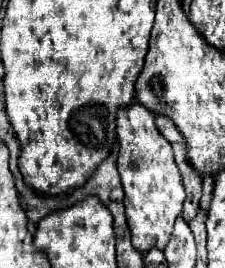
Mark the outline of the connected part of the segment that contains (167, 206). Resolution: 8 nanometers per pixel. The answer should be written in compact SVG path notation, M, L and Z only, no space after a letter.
M142 104L120 108L116 134L120 144L118 172L124 186L126 220L132 232L132 244L140 252L148 252L148 248L164 250L172 236L172 226L182 214L182 204L186 200L182 178L172 156L172 146L168 140L164 140L164 136L160 136L154 124L154 114Z

